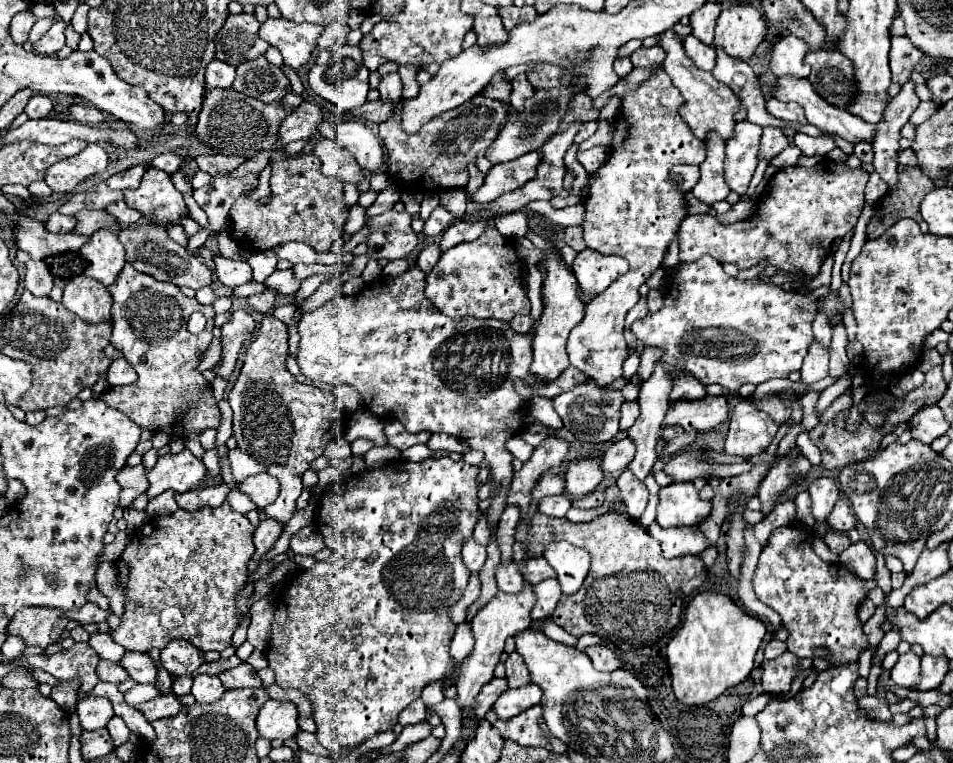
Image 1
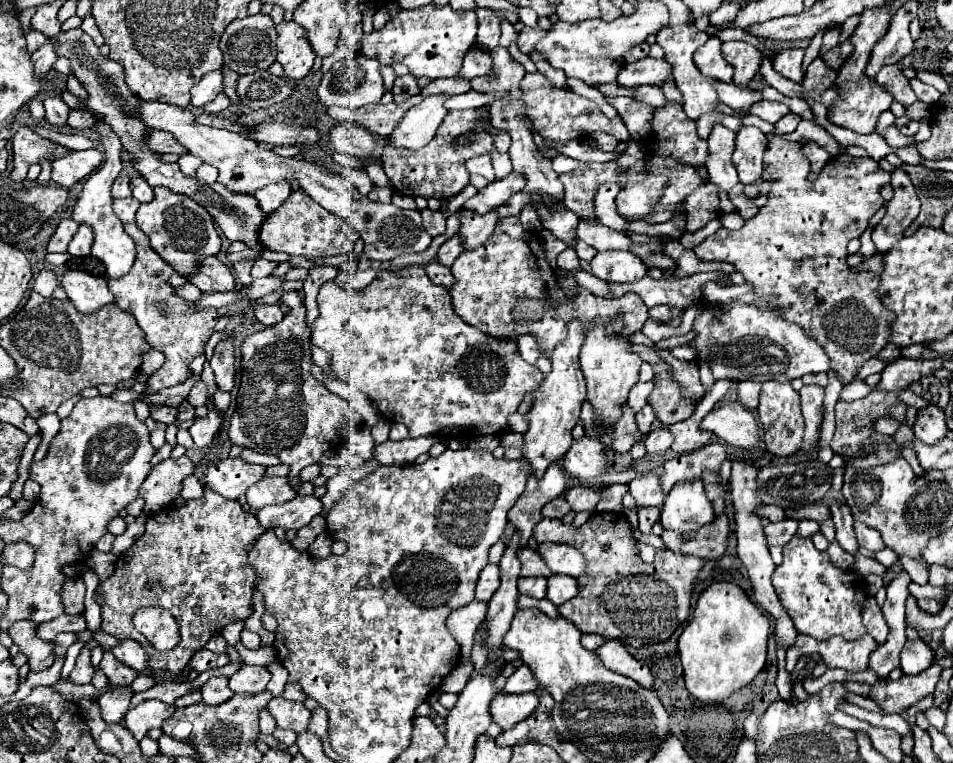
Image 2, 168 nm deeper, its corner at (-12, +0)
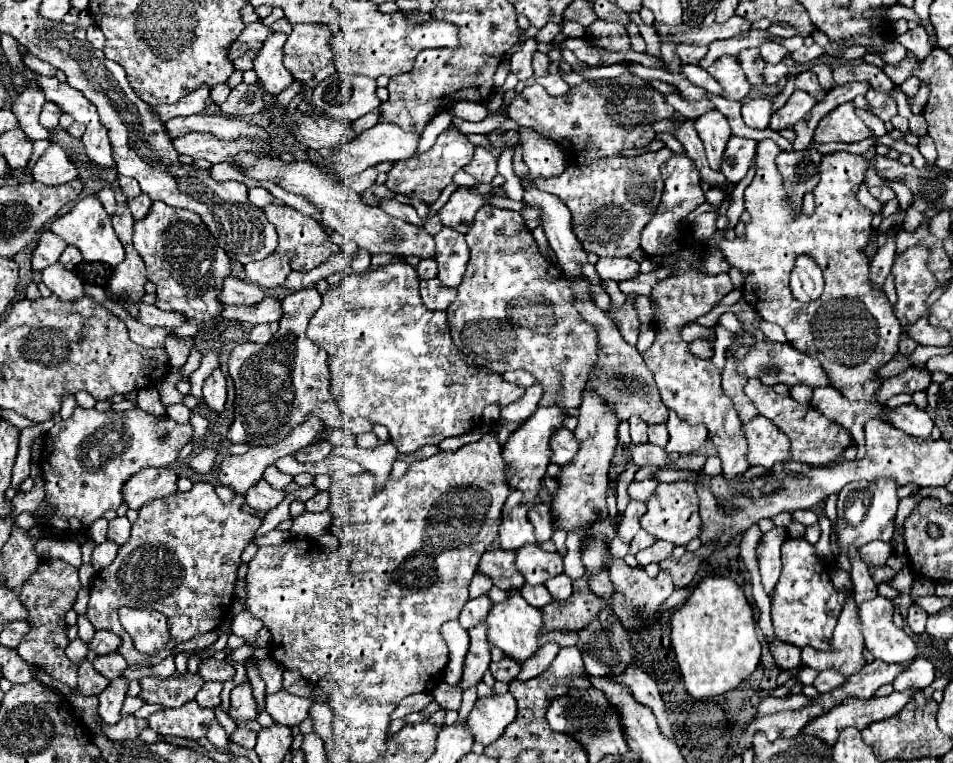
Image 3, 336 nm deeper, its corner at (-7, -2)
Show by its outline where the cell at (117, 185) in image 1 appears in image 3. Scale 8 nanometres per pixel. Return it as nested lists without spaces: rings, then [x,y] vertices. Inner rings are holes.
[[[139,194],[139,196],[135,196],[135,198],[129,198],[129,200],[127,200],[127,206],[129,206],[133,218],[135,218],[135,220],[141,220],[141,218],[149,212],[151,198],[149,198],[147,194]]]

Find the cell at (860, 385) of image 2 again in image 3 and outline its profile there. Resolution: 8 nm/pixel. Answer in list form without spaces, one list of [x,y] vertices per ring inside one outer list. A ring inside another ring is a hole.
[[[909,366],[905,372],[897,374],[897,376],[891,376],[891,378],[885,378],[875,394],[875,400],[877,402],[887,402],[891,396],[895,394],[915,394],[915,392],[921,392],[921,390],[927,390],[927,386],[931,384],[931,372],[927,370],[919,370],[915,366]]]

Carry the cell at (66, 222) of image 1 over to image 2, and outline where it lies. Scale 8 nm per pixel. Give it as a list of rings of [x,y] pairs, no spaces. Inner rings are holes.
[[[72,218],[62,220],[62,222],[58,224],[54,236],[50,238],[46,250],[48,250],[48,252],[66,252],[66,248],[68,248],[68,244],[70,244],[72,236],[76,234],[76,230],[78,230],[78,224],[76,224]]]

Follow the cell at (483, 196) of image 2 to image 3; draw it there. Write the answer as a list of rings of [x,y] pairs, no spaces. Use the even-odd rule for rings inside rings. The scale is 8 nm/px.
[[[459,188],[457,192],[451,194],[449,202],[439,210],[439,216],[445,226],[451,226],[465,234],[473,224],[475,212],[481,206],[485,206],[483,194],[475,194],[469,188]]]

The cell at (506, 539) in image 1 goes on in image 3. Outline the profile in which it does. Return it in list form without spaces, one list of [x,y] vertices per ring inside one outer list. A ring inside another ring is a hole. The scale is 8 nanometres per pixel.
[[[479,622],[473,628],[469,628],[469,636],[471,636],[471,646],[467,652],[467,660],[465,660],[465,668],[463,668],[463,680],[459,682],[461,688],[469,688],[473,684],[479,684],[485,670],[489,670],[491,664],[491,642],[487,638],[487,622]]]

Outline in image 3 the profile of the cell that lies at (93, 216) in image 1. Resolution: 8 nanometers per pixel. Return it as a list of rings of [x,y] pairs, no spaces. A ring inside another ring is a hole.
[[[67,246],[65,252],[63,252],[61,258],[59,258],[61,264],[67,264],[67,262],[71,262],[71,264],[79,264],[81,260],[83,260],[83,256],[81,256],[79,248],[75,248],[75,246]]]

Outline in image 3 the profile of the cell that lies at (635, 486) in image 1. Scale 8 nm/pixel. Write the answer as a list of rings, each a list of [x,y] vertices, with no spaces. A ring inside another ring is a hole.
[[[641,528],[641,530],[637,532],[637,536],[633,538],[633,542],[631,542],[631,554],[637,554],[637,552],[649,548],[653,542],[655,542],[655,538],[653,538],[647,530]]]

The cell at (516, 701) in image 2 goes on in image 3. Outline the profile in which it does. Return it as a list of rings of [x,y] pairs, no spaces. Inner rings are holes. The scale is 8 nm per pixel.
[[[507,692],[489,698],[477,698],[467,722],[471,724],[471,732],[475,732],[475,740],[489,746],[503,734],[503,730],[515,720],[515,716],[517,700]]]

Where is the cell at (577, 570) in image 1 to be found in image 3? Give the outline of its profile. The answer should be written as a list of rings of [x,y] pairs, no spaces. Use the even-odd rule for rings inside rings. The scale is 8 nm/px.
[[[527,544],[517,552],[517,568],[527,584],[543,584],[545,580],[563,574],[563,558],[559,552],[547,552],[537,544]]]

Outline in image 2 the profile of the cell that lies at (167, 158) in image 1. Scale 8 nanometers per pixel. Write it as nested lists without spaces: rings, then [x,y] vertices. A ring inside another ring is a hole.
[[[202,164],[198,168],[198,180],[202,180],[202,182],[216,182],[216,178],[218,178],[218,170],[214,166]]]

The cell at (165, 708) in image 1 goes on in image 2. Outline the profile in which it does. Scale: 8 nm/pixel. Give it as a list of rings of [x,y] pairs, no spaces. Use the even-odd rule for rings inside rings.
[[[144,700],[128,710],[124,722],[126,728],[134,734],[134,738],[142,740],[150,728],[160,728],[162,722],[174,714],[174,710],[174,704],[166,704],[160,700]]]

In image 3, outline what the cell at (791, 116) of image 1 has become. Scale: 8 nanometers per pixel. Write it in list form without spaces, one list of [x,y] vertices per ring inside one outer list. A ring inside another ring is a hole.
[[[749,100],[741,108],[741,116],[751,128],[767,128],[771,120],[771,100]]]

